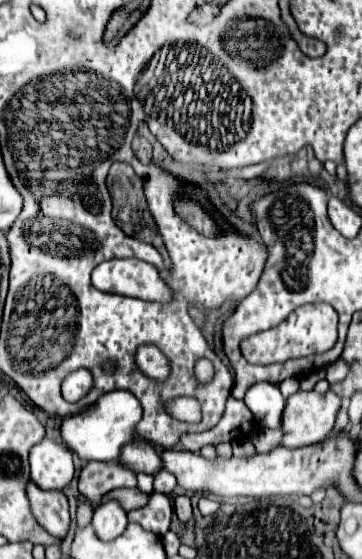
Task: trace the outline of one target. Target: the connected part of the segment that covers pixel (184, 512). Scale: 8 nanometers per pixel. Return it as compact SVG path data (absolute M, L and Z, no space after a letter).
M177 492L175 498L173 498L173 506L175 506L175 512L177 512L181 522L187 522L191 518L191 502L189 502L187 494Z

